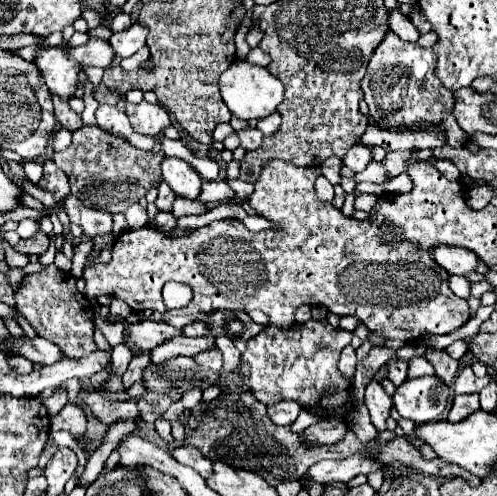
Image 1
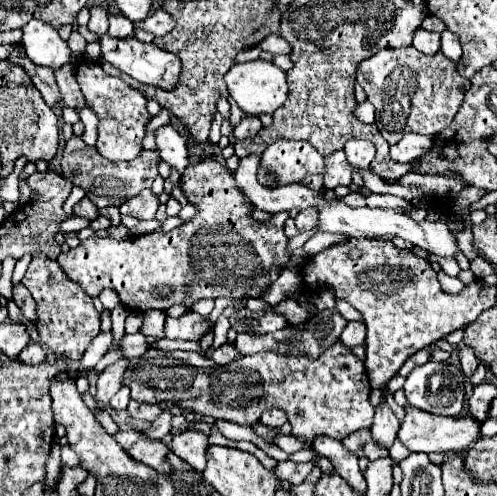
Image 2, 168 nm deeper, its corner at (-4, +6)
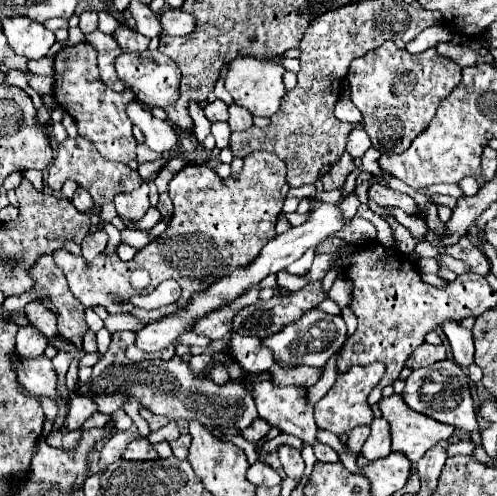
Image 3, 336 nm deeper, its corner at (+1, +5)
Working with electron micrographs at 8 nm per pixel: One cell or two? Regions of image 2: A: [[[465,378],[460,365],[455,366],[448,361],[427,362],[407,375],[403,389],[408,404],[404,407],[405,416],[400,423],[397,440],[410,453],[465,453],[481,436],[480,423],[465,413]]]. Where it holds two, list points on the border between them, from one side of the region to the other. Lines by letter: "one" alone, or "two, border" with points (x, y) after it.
A: two, border (408, 404), (433, 414), (458, 416), (465, 413)

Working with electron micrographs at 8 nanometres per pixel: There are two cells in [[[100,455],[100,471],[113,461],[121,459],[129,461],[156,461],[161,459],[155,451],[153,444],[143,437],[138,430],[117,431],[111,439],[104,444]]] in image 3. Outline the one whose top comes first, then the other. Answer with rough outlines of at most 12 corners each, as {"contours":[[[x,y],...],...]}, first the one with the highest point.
{"contours":[[[118,430],[99,458],[100,471],[121,460],[126,446],[143,438],[138,430]],[[145,437],[126,446],[121,459],[156,461],[161,459]]]}

